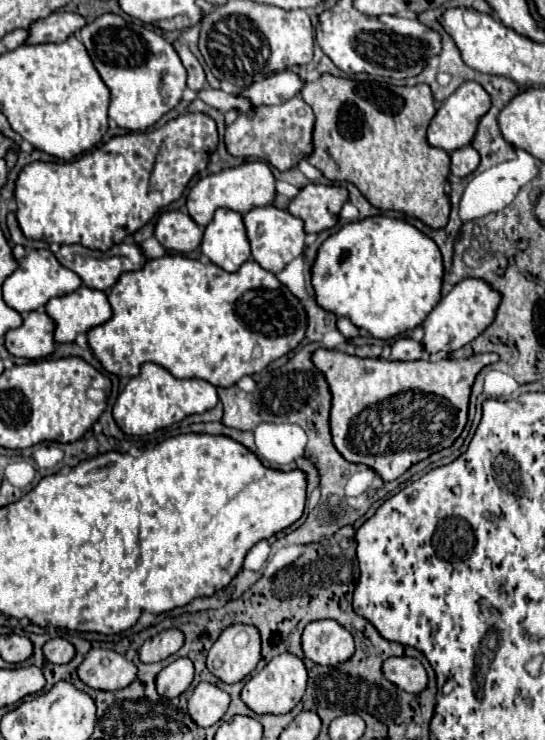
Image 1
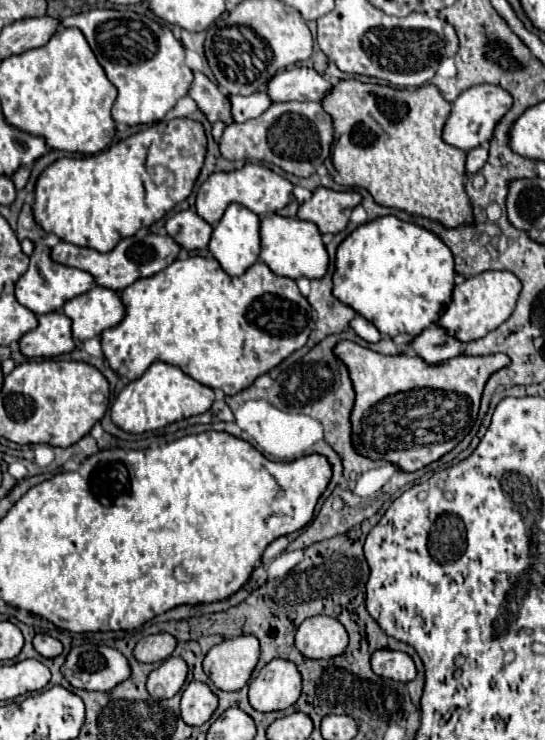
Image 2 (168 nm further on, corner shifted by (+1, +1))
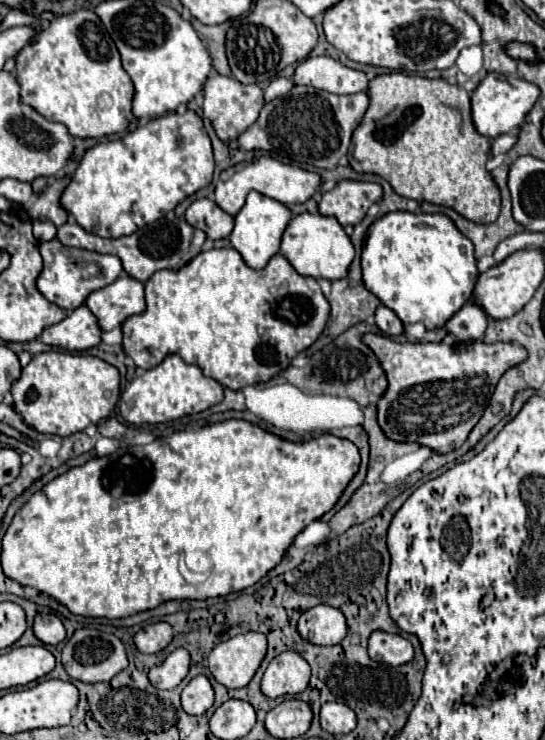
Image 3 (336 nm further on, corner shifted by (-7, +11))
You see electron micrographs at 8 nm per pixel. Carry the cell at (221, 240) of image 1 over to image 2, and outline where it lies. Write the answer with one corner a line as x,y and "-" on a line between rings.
229,204
223,218
213,226
209,252
229,276
241,276
259,256
259,216
241,204

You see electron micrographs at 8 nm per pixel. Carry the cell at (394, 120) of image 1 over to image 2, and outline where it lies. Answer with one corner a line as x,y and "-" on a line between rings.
339,80
323,96
321,106
333,120
335,142
331,150
331,176
337,184
365,188
381,206
425,216
443,224
445,228
455,228
471,222
471,206
463,190
465,152
441,140
441,128
451,110
451,104
441,96
437,86
425,84
417,90
405,90
381,84
365,84
359,80

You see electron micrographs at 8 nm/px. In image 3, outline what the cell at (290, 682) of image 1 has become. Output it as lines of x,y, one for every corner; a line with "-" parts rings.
283,652
271,660
267,666
261,690
267,698
277,698
283,694
299,694
307,688
311,678
309,664
297,652

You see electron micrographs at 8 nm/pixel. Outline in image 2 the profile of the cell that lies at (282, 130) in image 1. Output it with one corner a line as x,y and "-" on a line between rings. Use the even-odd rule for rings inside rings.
281,102
271,104
259,118
243,124
229,124
219,140
221,156
227,160
263,160
295,176
311,176
331,154
333,126
319,102
-
271,130
271,142
269,142

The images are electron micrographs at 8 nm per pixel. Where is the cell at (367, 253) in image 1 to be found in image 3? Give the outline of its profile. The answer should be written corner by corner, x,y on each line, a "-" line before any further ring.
389,212
367,230
361,254
363,282
403,324
423,322
429,330
443,328
471,300
479,276
473,252
473,242
445,214

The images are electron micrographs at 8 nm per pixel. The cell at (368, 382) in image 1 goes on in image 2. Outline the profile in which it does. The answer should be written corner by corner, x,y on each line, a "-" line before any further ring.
341,340
333,348
333,354
347,366
355,390
355,404
351,410
351,442
355,452
371,460
387,460
403,472
415,472
439,460
469,434
479,412
479,400
487,378
499,368
509,364
509,358
505,354
489,354
489,356
461,354
449,358
447,362
427,364
419,356
411,354
385,356
349,340

